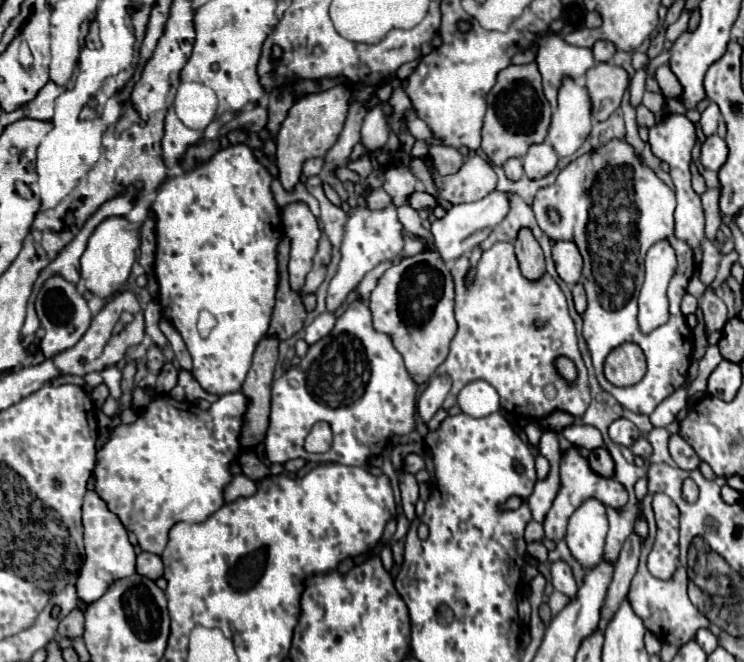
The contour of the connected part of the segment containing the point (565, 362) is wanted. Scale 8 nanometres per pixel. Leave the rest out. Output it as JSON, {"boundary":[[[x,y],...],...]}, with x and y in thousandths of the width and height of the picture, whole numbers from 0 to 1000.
{"boundary":[[[753,538],[753,541],[747,544],[747,559],[753,562],[753,568],[758,568],[758,574],[761,574],[763,580],[772,580],[772,577],[774,577],[774,568],[777,568],[774,553],[772,553],[769,544],[763,544],[761,538]]]}

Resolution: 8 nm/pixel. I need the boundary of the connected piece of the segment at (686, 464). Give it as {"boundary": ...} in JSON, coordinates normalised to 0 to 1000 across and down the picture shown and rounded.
{"boundary":[[[906,656],[903,662],[901,662],[901,689],[903,689],[903,695],[917,707],[917,710],[935,710],[938,707],[938,701],[941,701],[941,692],[935,689],[935,683],[933,683],[933,677],[922,668],[922,665],[917,665],[911,656]]]}

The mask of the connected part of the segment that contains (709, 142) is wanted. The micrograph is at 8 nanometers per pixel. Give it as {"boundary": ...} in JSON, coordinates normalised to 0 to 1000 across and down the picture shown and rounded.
{"boundary":[[[965,202],[952,205],[949,215],[944,218],[941,248],[952,257],[968,257],[973,251],[976,239],[978,239],[978,221],[976,221],[973,208],[968,208]]]}

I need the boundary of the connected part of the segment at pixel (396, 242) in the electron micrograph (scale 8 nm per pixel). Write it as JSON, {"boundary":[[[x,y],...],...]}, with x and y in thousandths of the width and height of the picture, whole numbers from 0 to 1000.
{"boundary":[[[522,308],[513,317],[497,317],[495,311],[470,314],[462,338],[462,363],[457,372],[460,390],[454,399],[454,411],[444,423],[444,435],[441,435],[441,450],[438,450],[441,468],[449,471],[462,456],[462,450],[484,429],[492,411],[497,411],[516,393],[532,393],[540,375],[543,375],[543,341],[535,332],[532,308]]]}

